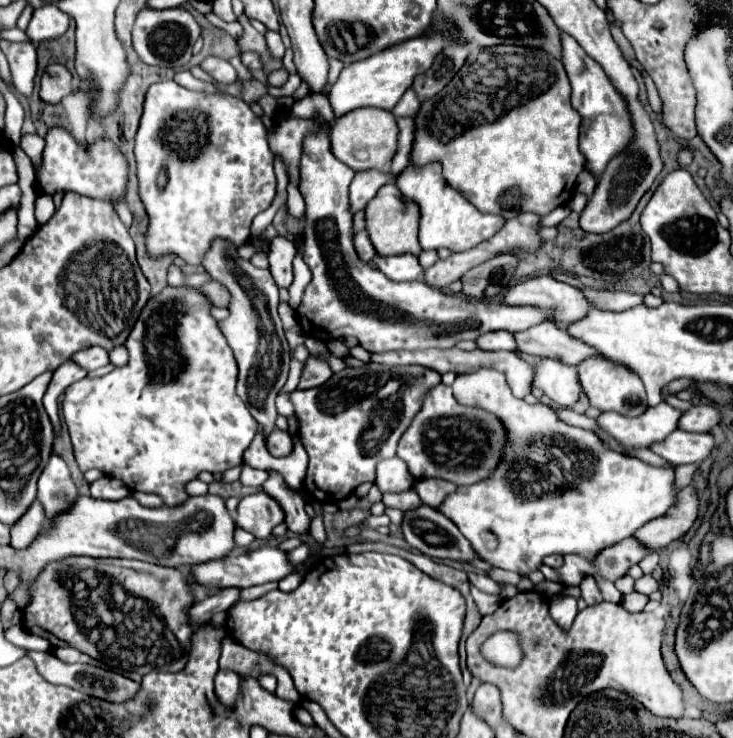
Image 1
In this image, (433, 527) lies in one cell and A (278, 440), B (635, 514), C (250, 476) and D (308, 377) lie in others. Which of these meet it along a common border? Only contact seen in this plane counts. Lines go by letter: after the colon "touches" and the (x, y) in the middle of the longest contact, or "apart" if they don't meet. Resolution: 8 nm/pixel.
A: apart
B: touches (460, 531)
C: apart
D: apart

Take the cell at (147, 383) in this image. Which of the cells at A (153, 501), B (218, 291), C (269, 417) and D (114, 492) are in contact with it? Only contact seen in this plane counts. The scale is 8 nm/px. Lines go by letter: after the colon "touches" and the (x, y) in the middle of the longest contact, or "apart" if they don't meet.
A: touches (150, 493)
B: touches (205, 298)
C: touches (237, 373)
D: touches (120, 481)

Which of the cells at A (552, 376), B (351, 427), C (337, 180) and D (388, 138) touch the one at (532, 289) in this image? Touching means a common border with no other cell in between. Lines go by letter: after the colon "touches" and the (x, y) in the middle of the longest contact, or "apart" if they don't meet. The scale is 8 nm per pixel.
A: apart
B: apart
C: touches (527, 304)
D: apart

